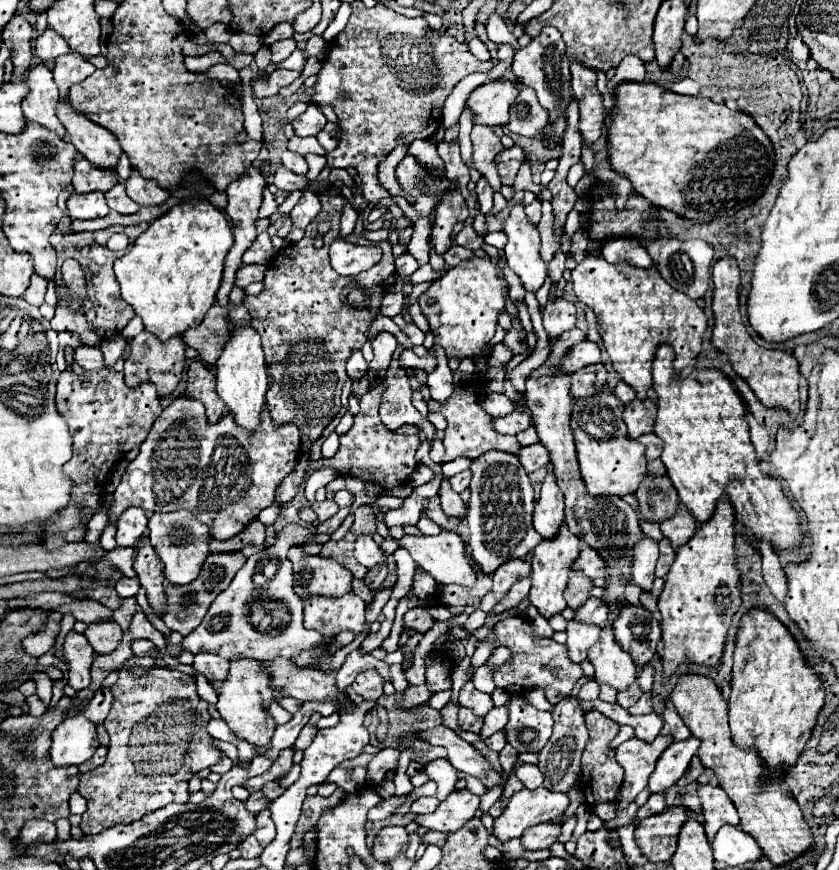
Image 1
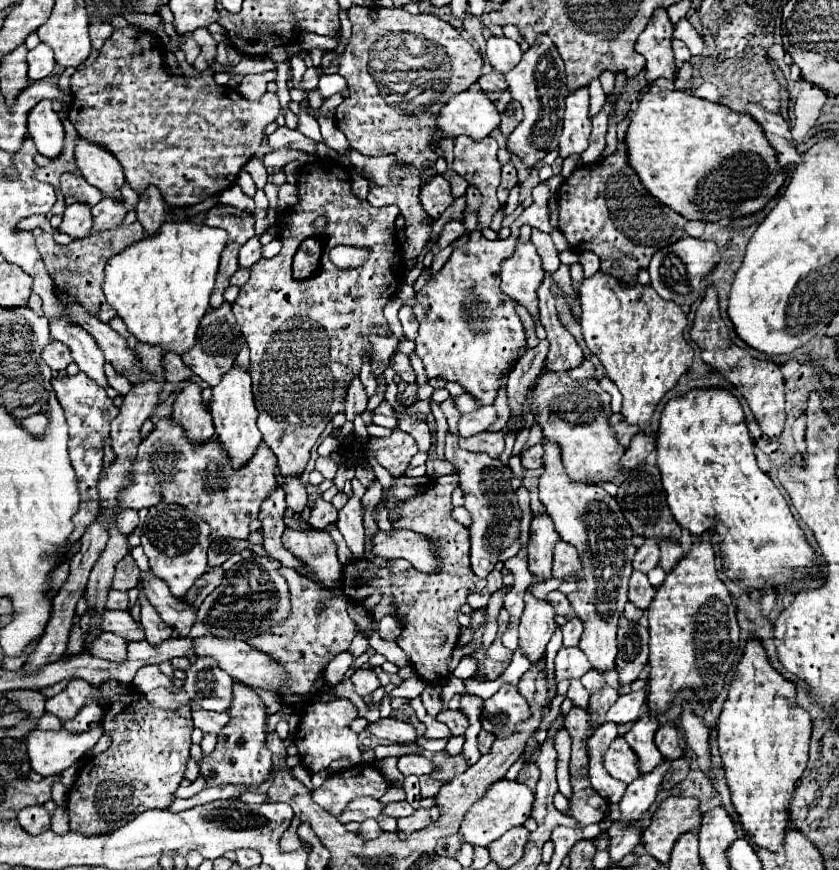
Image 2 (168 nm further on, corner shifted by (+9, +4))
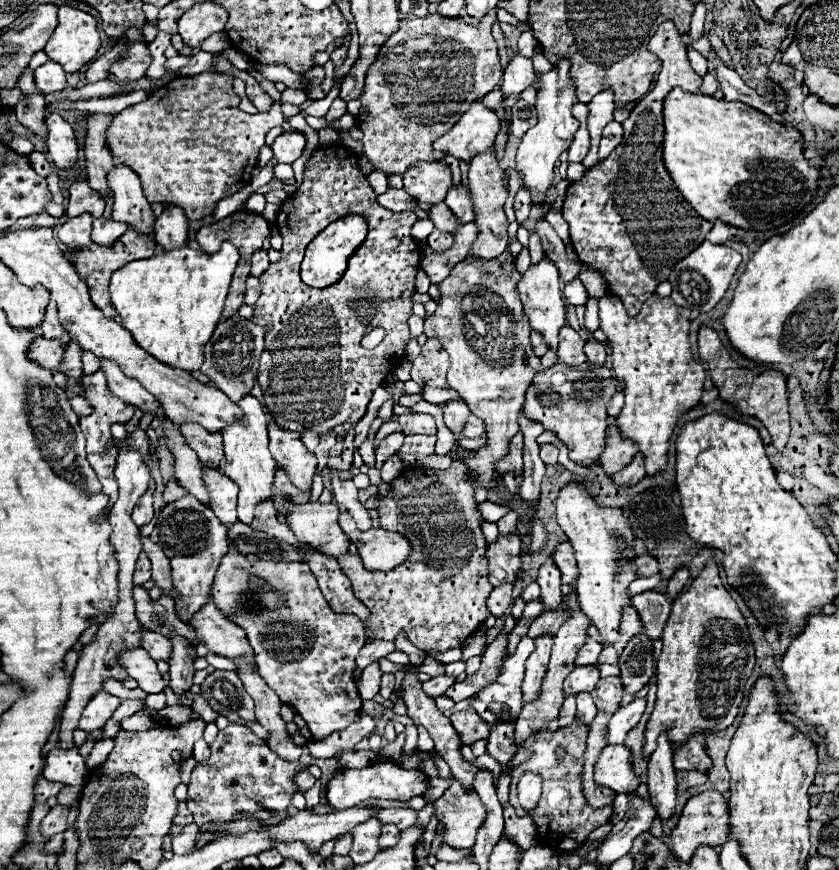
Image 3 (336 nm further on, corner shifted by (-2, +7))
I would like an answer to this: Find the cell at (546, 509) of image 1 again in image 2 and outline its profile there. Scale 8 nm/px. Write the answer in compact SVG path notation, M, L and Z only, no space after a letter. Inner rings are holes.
M537 515L531 519L529 531L529 571L539 581L551 579L551 563L553 563L553 547L559 541L559 535L553 527L549 515Z

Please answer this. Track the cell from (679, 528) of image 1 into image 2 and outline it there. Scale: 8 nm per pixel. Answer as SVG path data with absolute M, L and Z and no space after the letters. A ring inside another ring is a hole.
M663 539L659 541L659 547L661 547L661 569L665 573L671 573L675 569L675 565L683 559L683 549L677 541L669 541L669 539Z

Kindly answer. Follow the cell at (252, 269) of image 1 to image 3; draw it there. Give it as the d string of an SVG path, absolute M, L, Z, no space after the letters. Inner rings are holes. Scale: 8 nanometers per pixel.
M248 276L248 280L246 280L246 304L250 304L250 306L254 306L256 304L256 300L258 300L258 296L260 296L260 284L258 284L258 278L254 278L254 276Z

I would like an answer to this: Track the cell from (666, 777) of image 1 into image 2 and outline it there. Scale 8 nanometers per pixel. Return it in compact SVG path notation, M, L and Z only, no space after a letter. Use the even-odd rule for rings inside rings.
M665 761L655 771L647 773L645 777L637 777L631 785L627 785L627 791L619 801L619 813L621 813L619 823L631 825L631 823L643 819L645 811L655 801L655 795L657 795L659 787L661 787L661 779L667 773L669 765L671 763Z

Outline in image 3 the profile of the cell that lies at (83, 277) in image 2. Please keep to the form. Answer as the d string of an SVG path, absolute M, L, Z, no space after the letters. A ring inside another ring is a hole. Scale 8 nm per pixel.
M134 228L126 230L122 238L118 238L112 246L100 246L100 244L92 244L90 248L80 248L76 252L66 252L76 268L76 272L80 276L84 276L86 284L88 284L88 290L90 290L90 298L92 302L108 316L108 318L114 318L118 312L110 300L110 294L108 294L108 282L110 282L110 276L114 270L122 268L124 264L128 264L130 260L140 260L140 258L148 258L156 252L156 242L150 234L142 234Z

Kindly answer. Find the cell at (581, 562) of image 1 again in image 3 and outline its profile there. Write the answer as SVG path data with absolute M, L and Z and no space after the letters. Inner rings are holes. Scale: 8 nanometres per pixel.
M562 542L556 546L556 552L554 552L554 562L558 564L560 572L562 572L562 582L564 584L574 584L578 580L578 564L576 564L576 558L574 558L574 550L568 542Z

